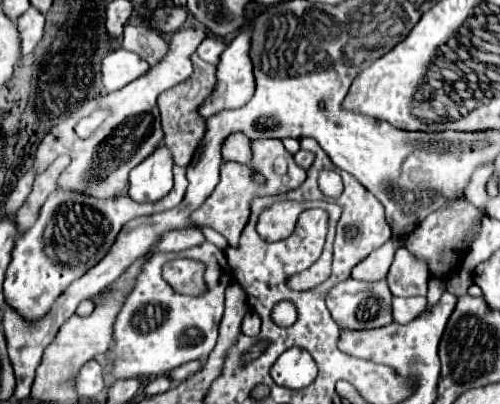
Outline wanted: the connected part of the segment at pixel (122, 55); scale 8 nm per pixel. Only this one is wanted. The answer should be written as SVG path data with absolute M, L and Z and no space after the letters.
M125 48L113 50L103 60L103 86L107 88L107 92L119 90L129 82L137 80L147 70L149 70L149 64L139 54L129 52Z

